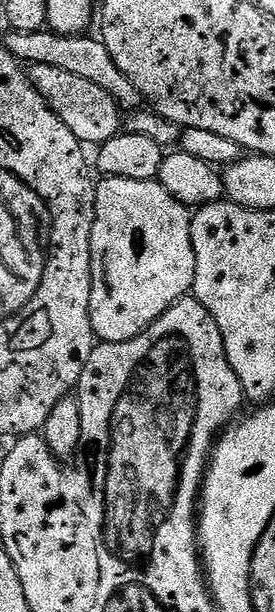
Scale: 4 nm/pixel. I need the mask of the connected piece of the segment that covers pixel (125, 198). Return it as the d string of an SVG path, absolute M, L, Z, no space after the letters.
M107 176L105 178L99 179L97 181L94 190L94 225L90 227L90 326L95 337L99 336L97 339L99 341L115 344L116 342L124 342L125 340L131 340L133 336L138 336L149 324L153 324L159 316L162 315L166 309L170 308L176 301L183 299L193 289L194 286L194 271L196 270L196 254L194 253L194 247L190 241L190 221L192 219L192 212L187 205L180 203L178 200L174 200L168 194L168 190L164 190L164 186L158 183L157 179L153 180L133 180L132 178L120 178L119 176Z

